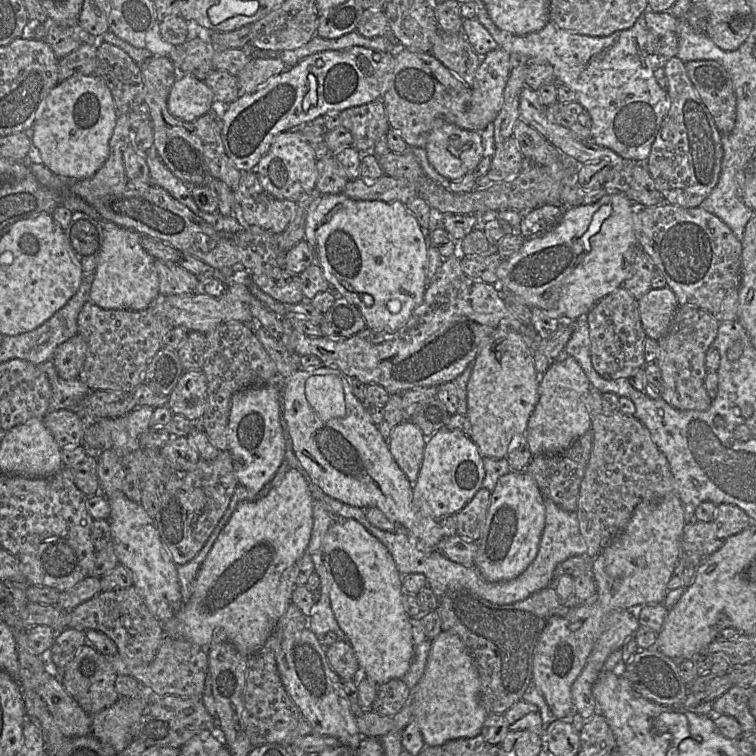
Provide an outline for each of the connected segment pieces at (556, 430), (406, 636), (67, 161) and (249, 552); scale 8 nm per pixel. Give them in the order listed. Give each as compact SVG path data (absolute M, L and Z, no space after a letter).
M570 355L555 360L541 375L538 401L528 420L525 435L533 456L559 454L591 431L589 396L592 385L581 365Z
M354 519L336 520L331 525L323 538L321 553L327 571L327 580L329 581L329 598L332 611L338 625L348 638L348 643L351 645L356 655L360 668L365 671L367 679L373 681L378 686L381 684L385 684L393 679L401 679L410 668L410 664L414 655L415 645L412 641L410 617L406 613L403 606L403 595L408 593L404 592L403 576L398 572L392 555L381 541L374 537L363 525L361 525Z
M75 74L57 83L46 97L44 106L30 130L33 151L39 161L52 173L73 180L91 178L104 164L109 155L109 141L113 134L118 113L112 94L98 76Z
M286 458L282 462L274 478L251 500L244 500L238 505L233 512L228 523L224 526L216 539L212 549L202 564L196 579L193 582L192 595L186 602L177 616L164 626L165 634L176 635L186 639L202 648L208 648L222 642L231 642L244 656L251 656L260 650L266 643L269 636L273 633L279 620L286 613L287 608L291 604L291 596L296 587L296 580L299 572L299 562L307 552L309 542L311 540L314 518L313 518L314 499L309 489L305 476L298 470L290 468Z

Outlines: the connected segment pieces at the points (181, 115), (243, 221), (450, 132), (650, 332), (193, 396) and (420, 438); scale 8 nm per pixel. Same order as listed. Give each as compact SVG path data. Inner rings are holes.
M191 74L179 75L168 96L167 108L175 118L193 122L212 110L214 95L204 81Z
M242 172L237 188L233 191L234 217L242 228L259 226L281 234L292 221L297 202L278 200L261 186L257 173Z
M437 120L425 151L429 163L442 177L458 180L472 173L483 156L488 154L488 140L478 131Z
M668 286L651 288L639 300L640 319L647 337L657 341L664 337L679 306L675 293Z
M202 370L185 371L169 395L167 405L173 414L181 415L193 422L197 422L200 421L205 412L207 400L207 377L204 372Z
M403 421L391 432L388 446L395 462L414 485L422 466L427 438L419 427L410 421Z

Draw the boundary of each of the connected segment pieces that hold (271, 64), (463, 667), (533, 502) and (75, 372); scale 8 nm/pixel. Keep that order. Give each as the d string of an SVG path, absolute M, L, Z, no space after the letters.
M253 57L237 75L240 95L255 92L270 78L286 70L285 63L275 57Z
M442 631L432 641L424 674L417 685L410 689L406 704L410 704L412 719L417 722L427 746L440 746L450 740L474 738L481 734L487 714L480 701L478 669L469 649L459 636L451 632Z
M511 470L501 476L491 500L478 541L475 567L489 582L504 582L523 573L535 559L545 526L544 497L535 479L527 472Z
M76 335L59 345L52 357L58 375L65 380L76 379L83 367L87 353L87 342Z

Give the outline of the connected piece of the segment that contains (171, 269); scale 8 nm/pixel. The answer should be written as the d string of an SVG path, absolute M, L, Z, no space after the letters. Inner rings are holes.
M155 259L160 296L193 294L202 288L201 280L174 262Z

